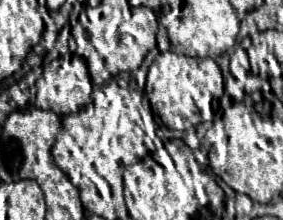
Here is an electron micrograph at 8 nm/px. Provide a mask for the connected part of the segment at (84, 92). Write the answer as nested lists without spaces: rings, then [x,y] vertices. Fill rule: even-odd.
[[[78,55],[60,57],[44,67],[42,76],[36,82],[33,106],[44,111],[54,111],[58,115],[70,115],[70,113],[78,113],[90,103],[90,93],[92,93],[92,81],[88,75],[86,61]]]

